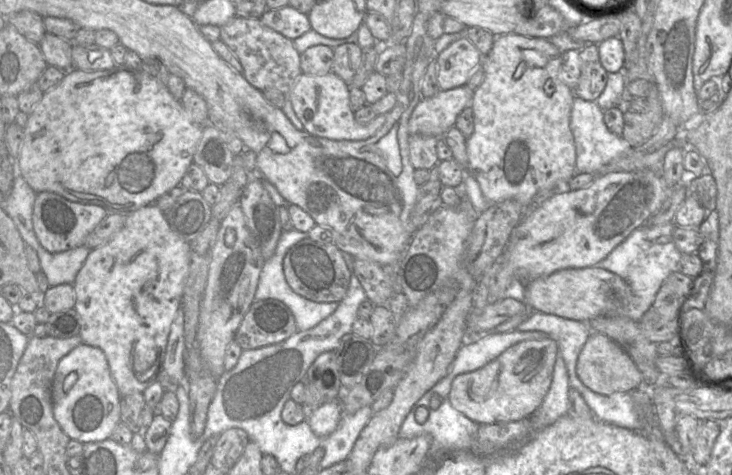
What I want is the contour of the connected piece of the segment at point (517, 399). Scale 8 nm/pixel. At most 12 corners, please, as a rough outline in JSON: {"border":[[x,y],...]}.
{"border":[[519,342],[457,375],[450,403],[479,425],[539,408],[559,348]]}

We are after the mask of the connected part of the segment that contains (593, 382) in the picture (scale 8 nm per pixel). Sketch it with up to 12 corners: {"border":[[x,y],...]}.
{"border":[[592,332],[577,375],[601,395],[643,386],[628,353]]}

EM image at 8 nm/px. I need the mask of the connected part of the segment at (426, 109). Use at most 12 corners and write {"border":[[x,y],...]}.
{"border":[[463,85],[422,98],[409,134],[441,137],[473,92]]}

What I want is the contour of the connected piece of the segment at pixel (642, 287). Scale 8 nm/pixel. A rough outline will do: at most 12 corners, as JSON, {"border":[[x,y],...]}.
{"border":[[674,222],[635,229],[593,265],[620,276],[639,321],[682,256]]}

